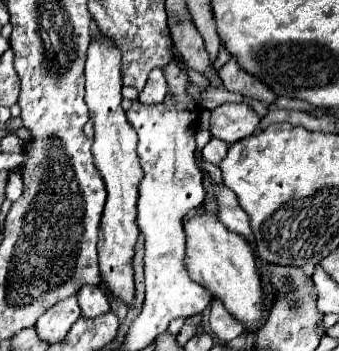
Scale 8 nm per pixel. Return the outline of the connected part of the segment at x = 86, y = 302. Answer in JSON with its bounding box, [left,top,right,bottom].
[77,285,111,317]

